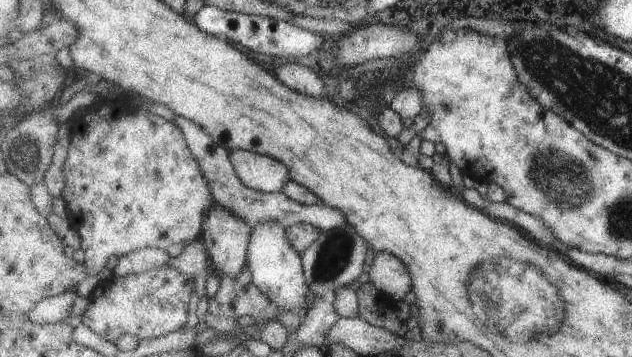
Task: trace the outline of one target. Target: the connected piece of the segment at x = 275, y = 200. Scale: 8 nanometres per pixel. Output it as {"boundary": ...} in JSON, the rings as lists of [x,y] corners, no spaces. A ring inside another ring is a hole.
{"boundary":[[[175,115],[173,121],[186,134],[187,143],[190,145],[195,159],[202,167],[205,177],[210,182],[214,193],[214,201],[233,211],[239,218],[243,218],[251,224],[252,227],[259,226],[265,222],[277,222],[288,228],[296,223],[305,222],[317,226],[324,232],[333,231],[336,227],[347,223],[348,219],[340,209],[328,206],[323,201],[308,206],[291,199],[285,192],[262,192],[255,188],[250,188],[238,176],[235,166],[232,165],[229,150],[219,145],[206,129],[203,129],[203,127],[185,116]]]}

